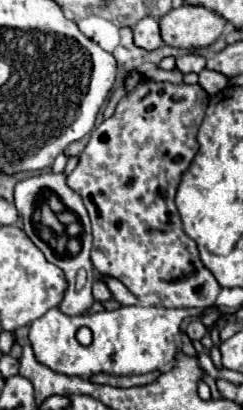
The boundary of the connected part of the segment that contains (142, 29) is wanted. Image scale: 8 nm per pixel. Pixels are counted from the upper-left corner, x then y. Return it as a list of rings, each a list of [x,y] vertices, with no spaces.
[[[143,18],[135,28],[133,28],[133,42],[135,46],[143,50],[155,50],[159,44],[163,44],[161,34],[159,34],[159,24],[153,18]]]

